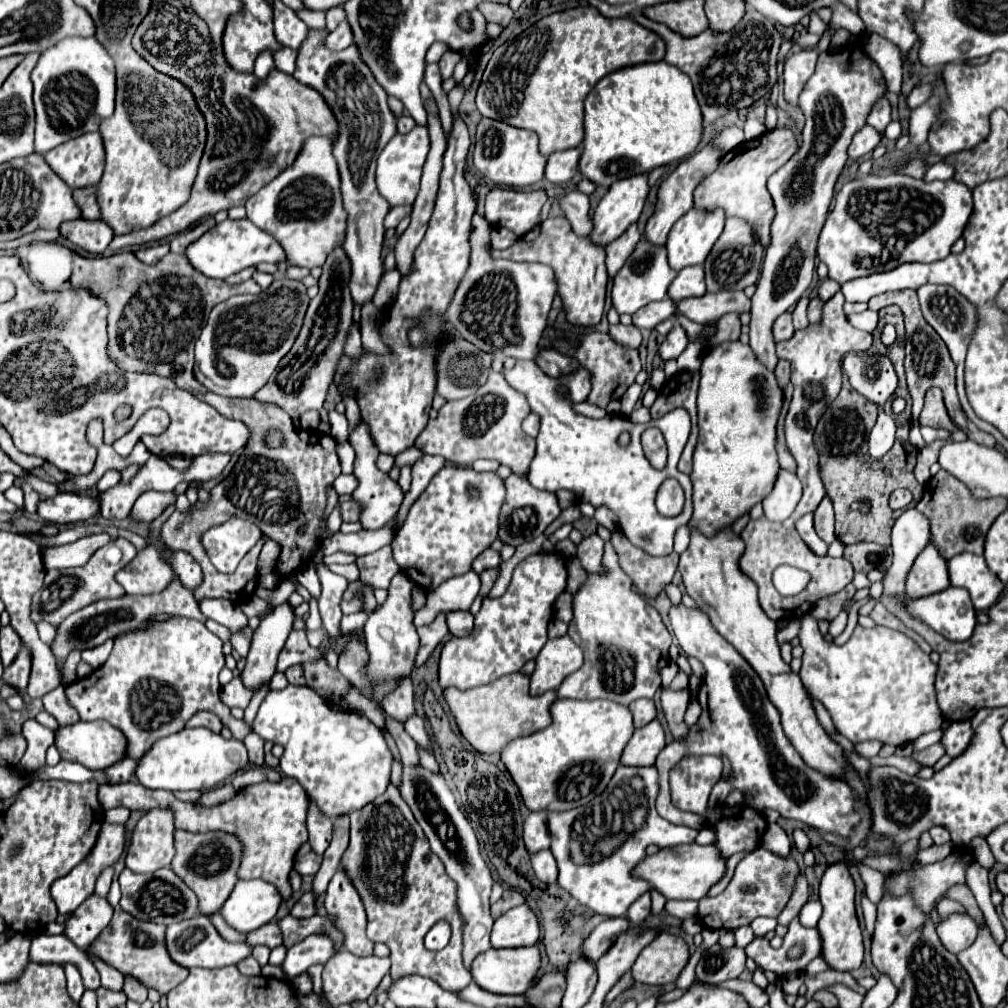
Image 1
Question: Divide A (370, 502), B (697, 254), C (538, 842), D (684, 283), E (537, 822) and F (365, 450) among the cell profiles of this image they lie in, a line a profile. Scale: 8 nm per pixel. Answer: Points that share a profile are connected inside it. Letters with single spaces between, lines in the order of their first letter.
A F
B
C E
D

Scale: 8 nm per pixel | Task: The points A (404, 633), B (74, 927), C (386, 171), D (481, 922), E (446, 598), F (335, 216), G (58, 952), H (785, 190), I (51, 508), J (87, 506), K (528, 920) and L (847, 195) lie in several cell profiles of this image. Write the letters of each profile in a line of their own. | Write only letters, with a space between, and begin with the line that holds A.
A
B
C
D
E
F
G
H
I J
K
L

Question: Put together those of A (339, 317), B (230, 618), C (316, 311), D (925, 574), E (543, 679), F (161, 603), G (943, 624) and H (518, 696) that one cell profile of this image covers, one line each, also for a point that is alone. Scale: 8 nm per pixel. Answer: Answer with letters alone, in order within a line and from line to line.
A C
B
D
E
F
G
H

